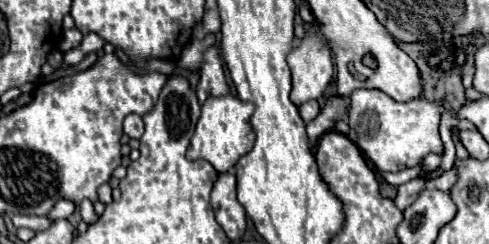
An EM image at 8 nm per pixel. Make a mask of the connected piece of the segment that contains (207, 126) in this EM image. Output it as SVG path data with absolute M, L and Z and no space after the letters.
M234 95L226 97L210 97L202 105L202 115L196 125L196 133L190 141L186 159L204 159L208 161L218 173L230 171L236 161L252 149L254 131L250 127L250 117L254 113L252 103L244 103Z

